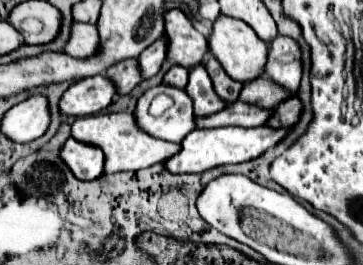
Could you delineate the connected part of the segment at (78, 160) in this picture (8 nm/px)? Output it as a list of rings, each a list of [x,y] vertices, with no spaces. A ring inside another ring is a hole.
[[[74,138],[66,140],[66,144],[60,150],[60,158],[66,162],[66,166],[72,170],[72,174],[78,180],[94,180],[104,172],[102,170],[102,164],[104,164],[102,150],[80,144]]]

